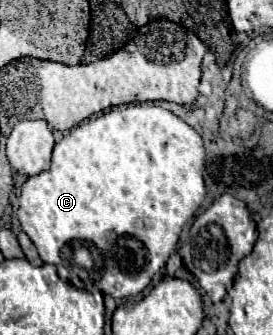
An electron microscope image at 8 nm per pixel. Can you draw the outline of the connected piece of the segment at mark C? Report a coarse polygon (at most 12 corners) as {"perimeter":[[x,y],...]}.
{"perimeter":[[115,106],[17,218],[41,260],[137,296],[207,194],[201,136]]}

